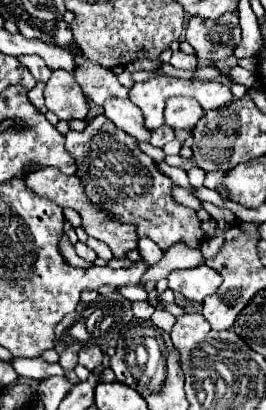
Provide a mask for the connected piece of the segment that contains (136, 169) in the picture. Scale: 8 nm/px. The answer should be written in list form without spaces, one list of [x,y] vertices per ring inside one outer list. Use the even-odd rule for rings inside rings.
[[[94,116],[82,132],[68,132],[66,150],[76,158],[76,176],[84,182],[88,200],[92,206],[104,210],[108,218],[136,226],[140,238],[152,238],[162,250],[168,250],[178,242],[200,248],[206,232],[202,230],[196,212],[174,200],[172,178],[162,174],[158,164],[138,148],[136,140],[126,132],[120,132],[106,116]]]

